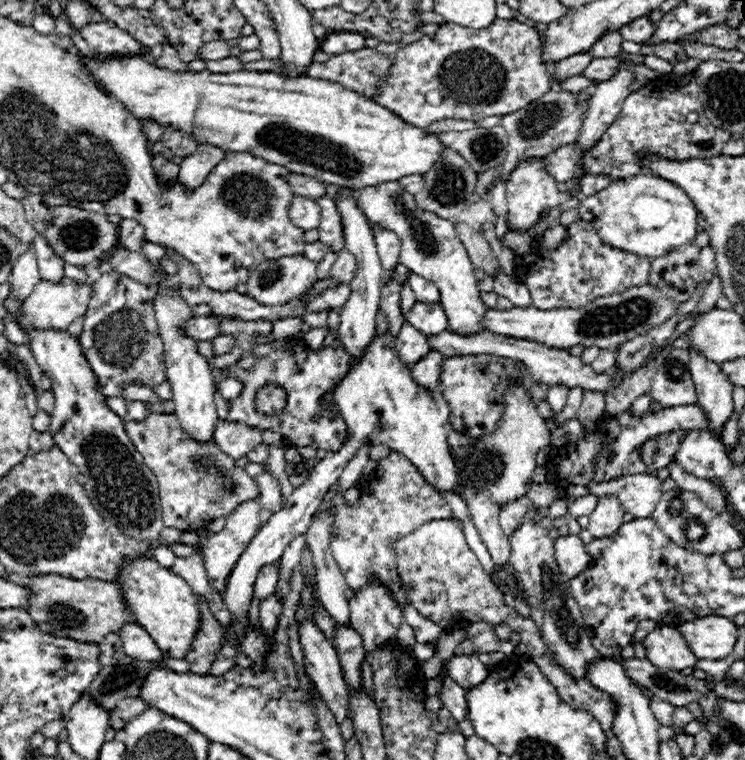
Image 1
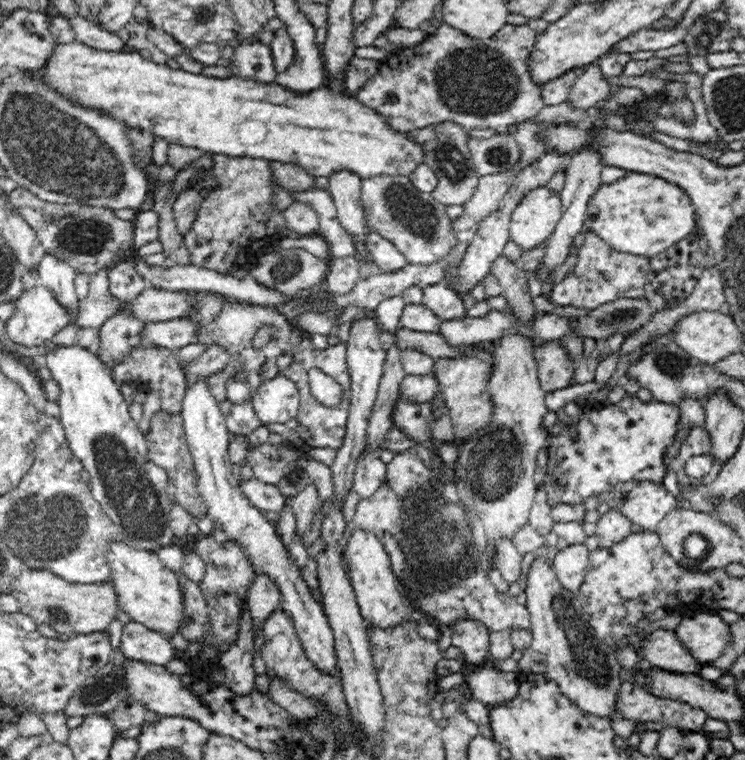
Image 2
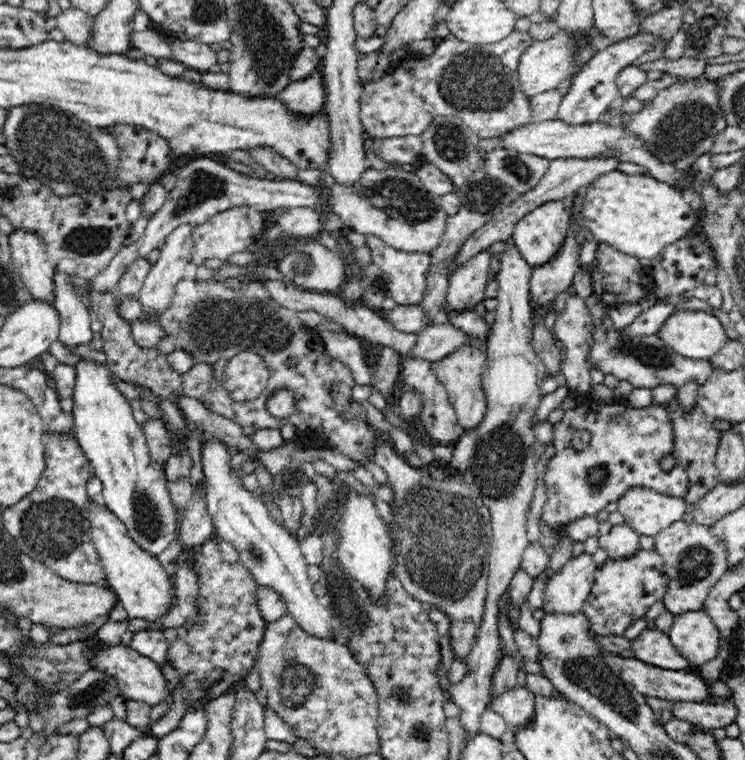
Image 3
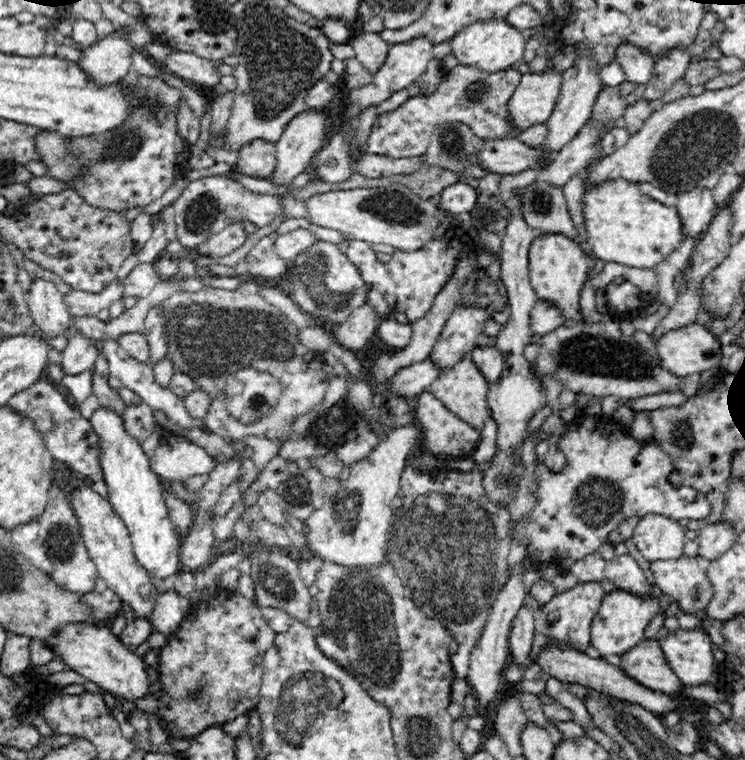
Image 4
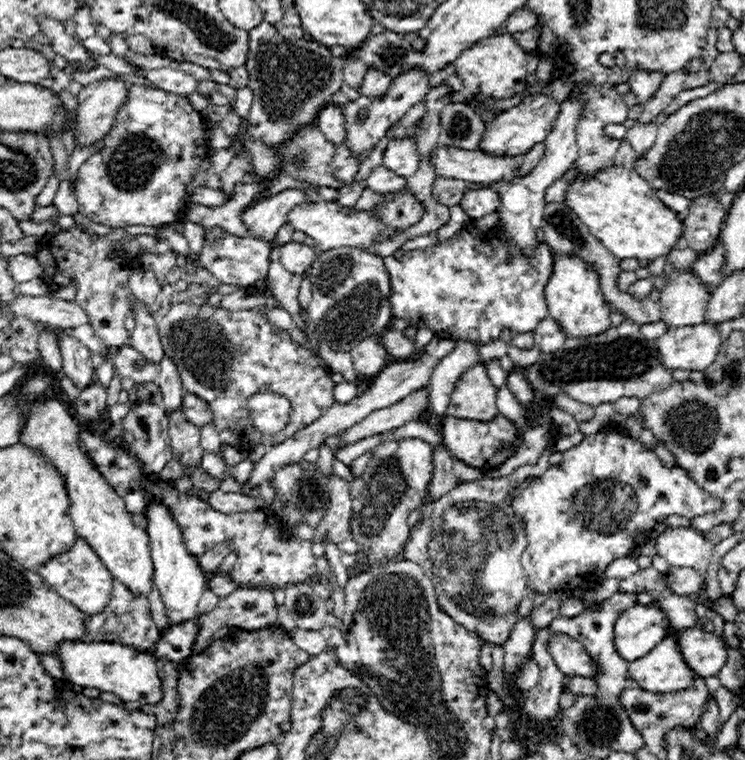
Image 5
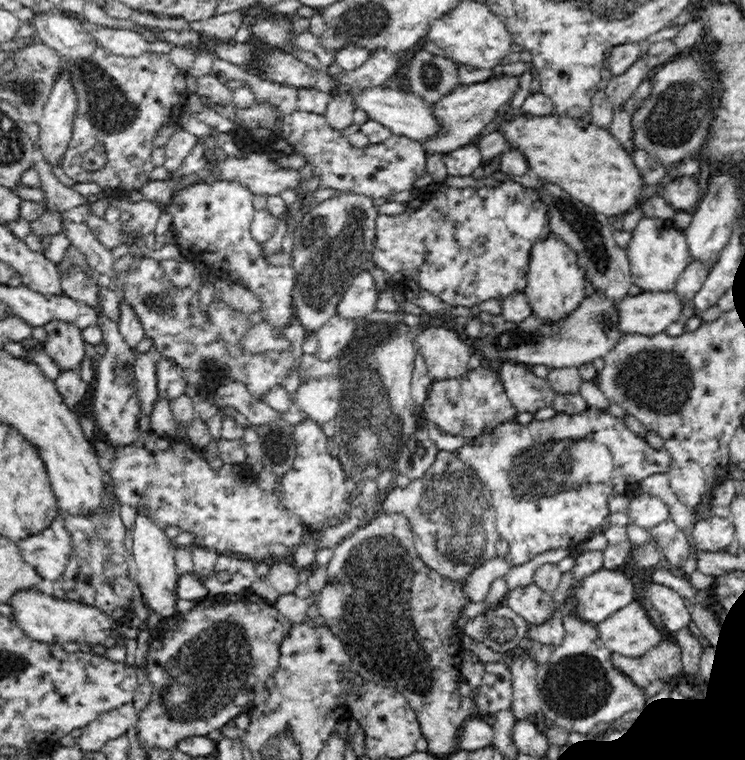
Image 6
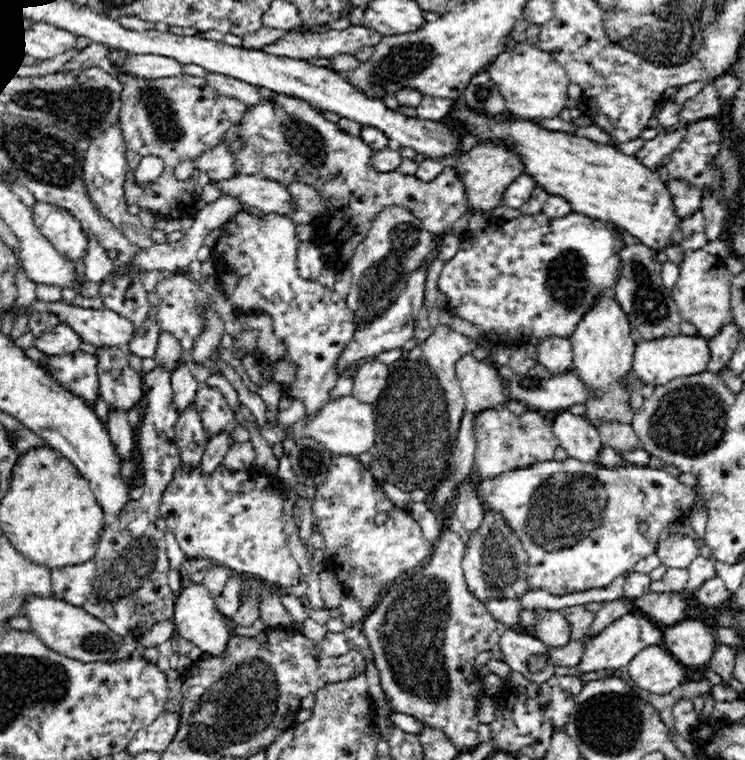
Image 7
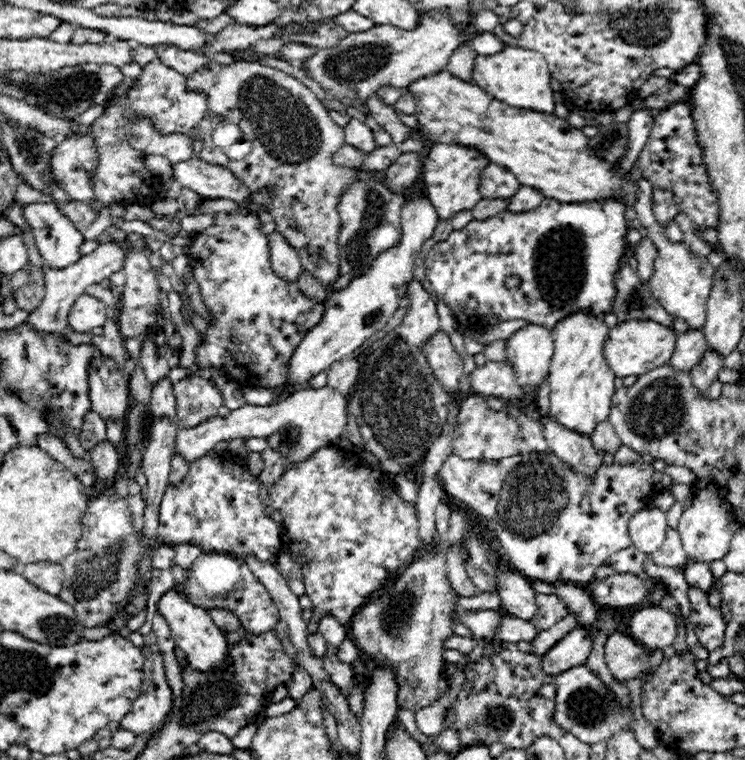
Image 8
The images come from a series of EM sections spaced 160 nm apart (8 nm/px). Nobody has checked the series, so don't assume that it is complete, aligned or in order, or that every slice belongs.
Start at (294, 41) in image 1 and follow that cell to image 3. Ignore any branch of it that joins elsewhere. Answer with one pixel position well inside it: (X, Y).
(306, 97)

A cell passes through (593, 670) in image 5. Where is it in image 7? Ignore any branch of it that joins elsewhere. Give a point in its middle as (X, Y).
(555, 632)

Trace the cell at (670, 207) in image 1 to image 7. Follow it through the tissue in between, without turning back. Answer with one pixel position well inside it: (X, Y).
(600, 183)

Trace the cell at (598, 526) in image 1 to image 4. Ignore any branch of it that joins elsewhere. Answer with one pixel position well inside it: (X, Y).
(626, 573)

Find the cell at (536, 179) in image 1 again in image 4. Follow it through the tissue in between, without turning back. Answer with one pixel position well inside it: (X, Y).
(558, 269)

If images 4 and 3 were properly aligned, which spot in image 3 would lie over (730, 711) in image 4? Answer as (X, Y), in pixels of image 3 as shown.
(731, 693)

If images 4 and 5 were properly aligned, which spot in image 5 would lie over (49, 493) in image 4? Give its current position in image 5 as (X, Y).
(67, 516)

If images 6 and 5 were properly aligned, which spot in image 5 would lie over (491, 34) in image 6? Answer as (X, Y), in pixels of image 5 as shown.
(520, 74)

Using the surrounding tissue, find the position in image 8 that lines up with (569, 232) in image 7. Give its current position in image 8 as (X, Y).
(542, 216)

